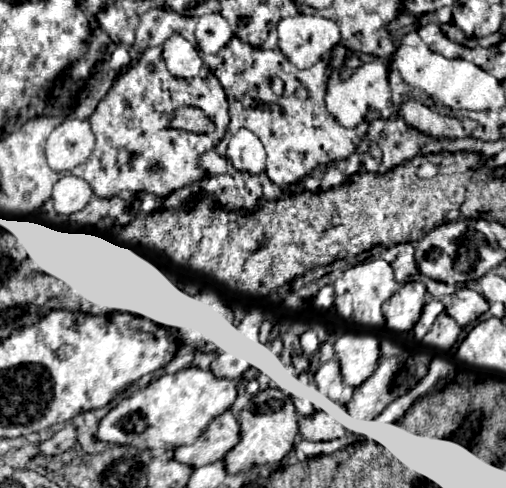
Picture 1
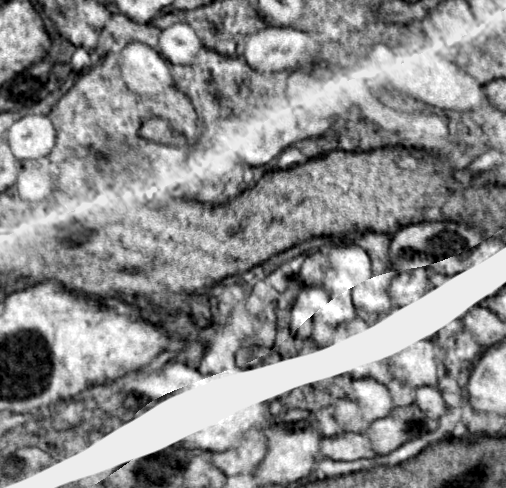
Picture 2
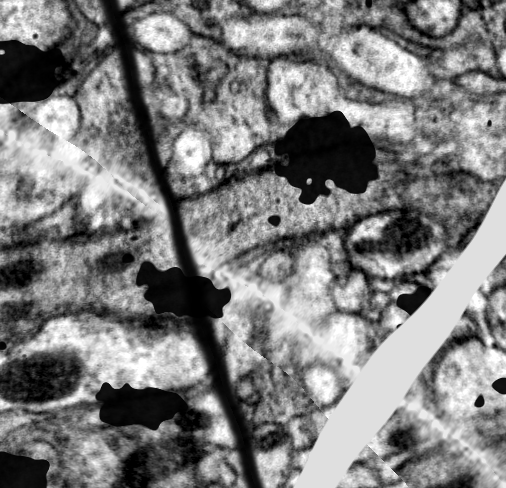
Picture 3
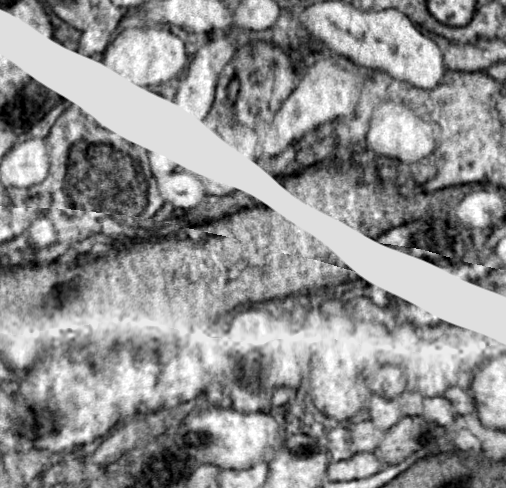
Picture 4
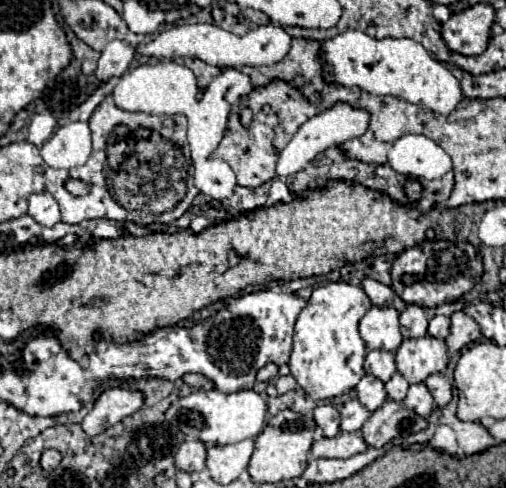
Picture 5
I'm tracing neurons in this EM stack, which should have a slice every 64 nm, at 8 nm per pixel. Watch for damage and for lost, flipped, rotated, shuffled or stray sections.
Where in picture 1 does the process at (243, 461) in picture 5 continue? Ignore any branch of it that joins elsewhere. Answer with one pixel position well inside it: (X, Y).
(218, 441)

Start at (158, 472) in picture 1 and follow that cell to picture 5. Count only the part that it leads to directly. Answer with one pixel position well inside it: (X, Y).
(192, 457)

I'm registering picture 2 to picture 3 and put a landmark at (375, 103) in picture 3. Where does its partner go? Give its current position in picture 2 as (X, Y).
(409, 111)

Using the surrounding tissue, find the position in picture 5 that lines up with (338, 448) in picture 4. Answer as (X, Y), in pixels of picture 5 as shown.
(320, 425)

